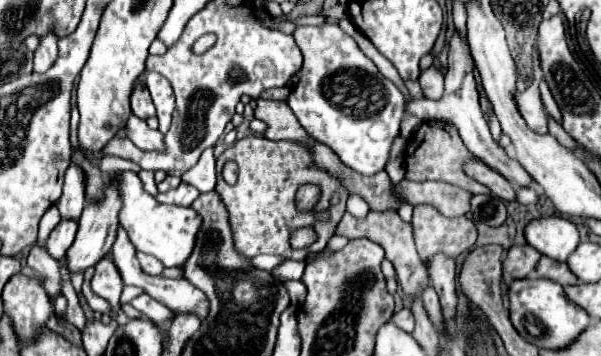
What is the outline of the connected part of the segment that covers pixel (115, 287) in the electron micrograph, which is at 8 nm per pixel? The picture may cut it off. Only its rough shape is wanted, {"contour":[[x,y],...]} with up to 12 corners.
{"contour":[[113,260],[95,266],[91,290],[109,302],[117,302],[123,282]]}

